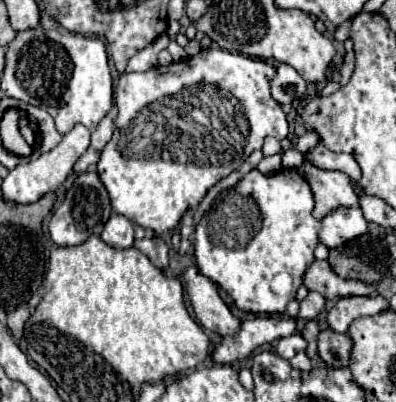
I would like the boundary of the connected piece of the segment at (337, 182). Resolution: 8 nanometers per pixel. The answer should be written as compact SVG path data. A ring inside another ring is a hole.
M304 160L296 168L296 172L304 176L314 194L314 218L322 220L328 212L336 210L338 206L358 206L358 194L354 192L352 182L346 174L338 170L322 170L310 160Z

